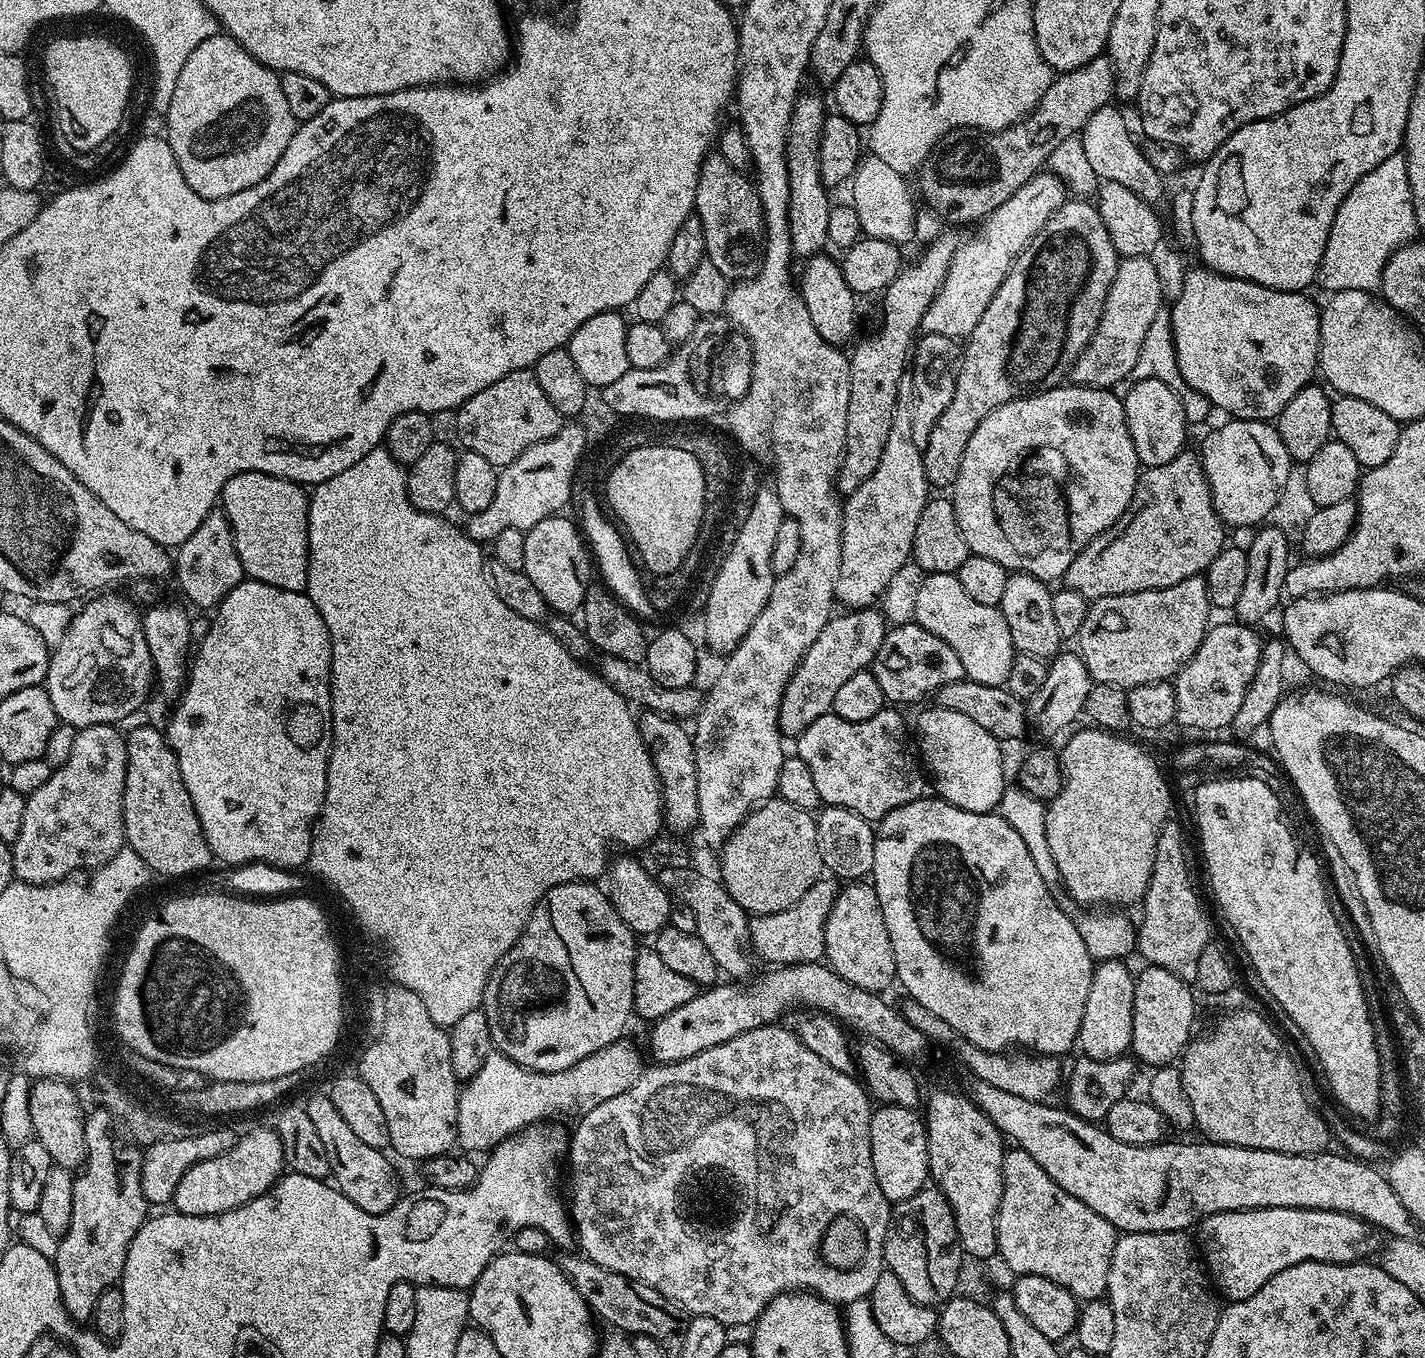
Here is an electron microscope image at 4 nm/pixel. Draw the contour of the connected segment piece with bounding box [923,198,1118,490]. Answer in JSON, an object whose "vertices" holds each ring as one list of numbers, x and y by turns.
{"vertices":[[1084,198,1065,199,1063,206,1050,218,1050,222,1046,222,1046,226,1042,226,1040,233,1024,247,1018,259,1012,263,1012,268,1004,275,1002,286,998,286,994,298,990,298,990,306,986,306,986,314,982,314,978,326,974,326,974,330,966,338,965,344,968,345,965,348,963,345,962,348,960,367,956,373,954,398,950,398,950,406,946,406,946,410,942,410,934,430,930,430,928,446,923,449,924,469,928,475,928,483,933,489,951,489,952,484,958,478,958,466,962,464,962,454,966,452,966,442,970,442,970,434,974,434,974,430,978,430,978,422,982,422,982,418,986,418,986,414,990,414,999,404,1018,400,1033,392,1047,392,1049,388,1055,388,1065,383,1066,374,1071,373,1072,363,1082,354,1085,346,1092,341,1092,335,1102,316,1106,294,1116,277,1117,263,1118,254,1114,250,1114,242,1110,242,1110,234,1106,234,1106,226,1102,222,1100,211,1097,210,1095,203]]}

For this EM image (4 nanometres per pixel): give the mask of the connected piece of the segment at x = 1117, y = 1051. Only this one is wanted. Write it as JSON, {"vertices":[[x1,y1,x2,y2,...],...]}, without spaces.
{"vertices":[[1101,960,1092,969,1090,994,1086,994,1086,1010,1082,1010,1082,1026,1078,1048,1091,1060,1119,1060,1132,1047,1132,1010,1134,976,1128,973,1124,960]]}

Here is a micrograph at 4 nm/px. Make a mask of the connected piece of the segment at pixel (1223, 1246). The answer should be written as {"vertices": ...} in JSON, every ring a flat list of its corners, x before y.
{"vertices":[[1244,1208,1241,1212,1219,1212,1205,1216,1195,1232,1207,1275,1215,1291,1228,1302,1258,1294,1274,1274,1282,1274,1282,1270,1295,1264,1307,1260,1355,1264,1363,1261,1367,1252,1375,1253,1378,1248,1377,1233,1364,1220,1348,1212,1317,1208]]}

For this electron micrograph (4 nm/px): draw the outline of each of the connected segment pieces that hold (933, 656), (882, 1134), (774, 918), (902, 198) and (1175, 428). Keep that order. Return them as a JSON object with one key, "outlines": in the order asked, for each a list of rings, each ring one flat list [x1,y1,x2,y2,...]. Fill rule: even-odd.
{"outlines":[[[915,622,889,627,882,646,878,646,878,654,871,662,870,671,874,678,878,678,885,701,896,706,916,704,927,696,929,699,942,686,965,679,958,654,954,654,938,634,930,634,930,630]],[[893,1104,877,1107,870,1122,870,1150,874,1178,890,1202,899,1202,918,1194,929,1183,926,1130,919,1111]],[[821,878,790,906,781,912,752,916,750,920,750,948,761,956,768,966,785,964,818,964,824,960,824,931,826,918,834,906,841,885,832,878],[836,883,836,884,835,884],[756,952,757,953,756,953]],[[868,154,861,159,850,181,850,189,852,188,850,208,858,214,860,230,864,236,882,238,886,242,904,246,915,234,917,201,904,180,907,180,905,173,894,170,887,162,882,162,882,158]],[[1137,380,1123,393,1122,399,1126,410,1126,426,1141,461,1163,462,1182,451,1190,421,1182,410,1178,394,1170,390,1170,386,1161,380]]]}

